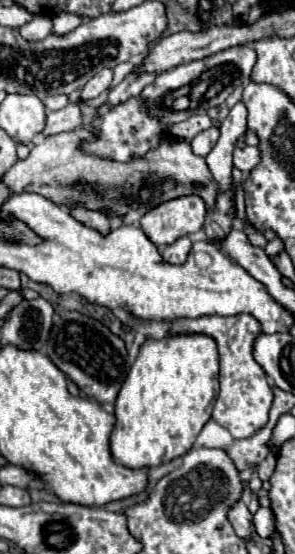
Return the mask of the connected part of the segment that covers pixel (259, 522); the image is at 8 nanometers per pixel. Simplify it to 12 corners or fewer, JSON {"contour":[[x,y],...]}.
{"contour":[[270,508],[254,514],[256,534],[274,532],[274,516]]}

